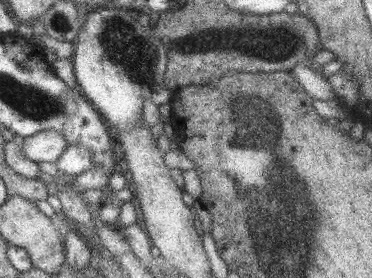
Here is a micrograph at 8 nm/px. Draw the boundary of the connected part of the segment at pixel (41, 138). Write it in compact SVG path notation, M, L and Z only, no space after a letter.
M42 131L34 136L26 137L22 145L24 154L34 162L55 163L69 145L60 132Z

